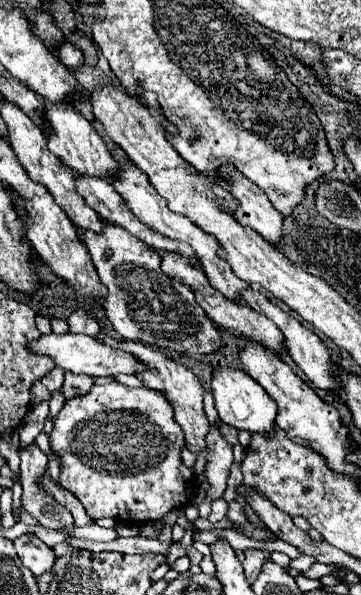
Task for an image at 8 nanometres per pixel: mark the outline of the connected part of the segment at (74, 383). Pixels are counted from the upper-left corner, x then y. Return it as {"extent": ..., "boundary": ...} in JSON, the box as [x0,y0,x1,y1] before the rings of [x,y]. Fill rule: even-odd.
{"extent":[62,372,94,400],"boundary":[[[66,372],[66,380],[62,384],[62,394],[66,400],[70,400],[74,396],[82,396],[84,392],[90,392],[92,386],[94,386],[94,378]]]}

